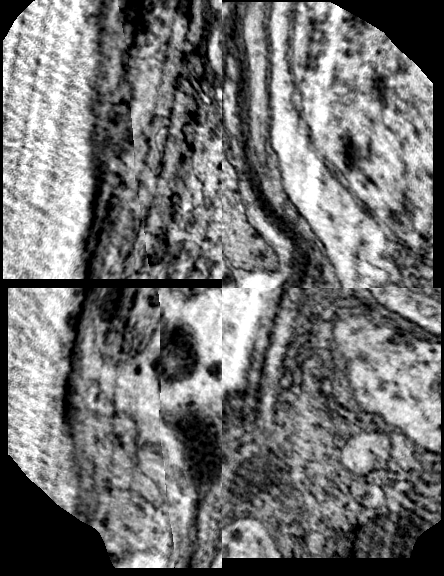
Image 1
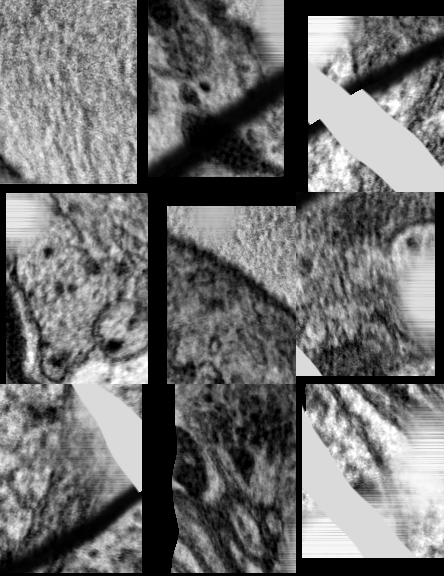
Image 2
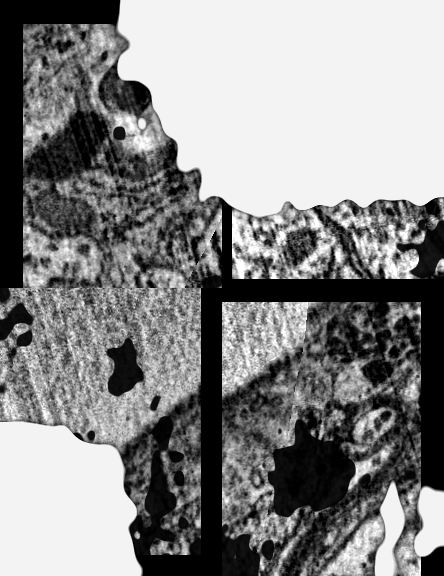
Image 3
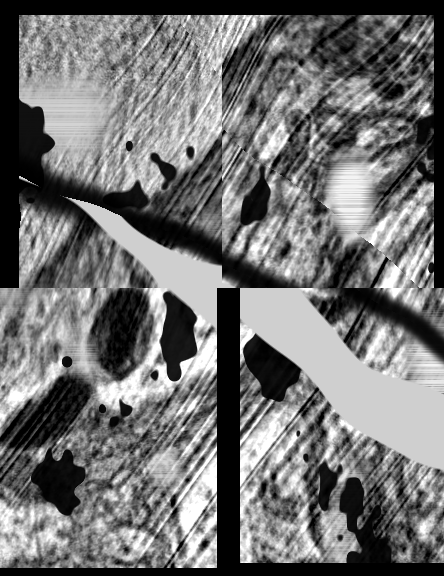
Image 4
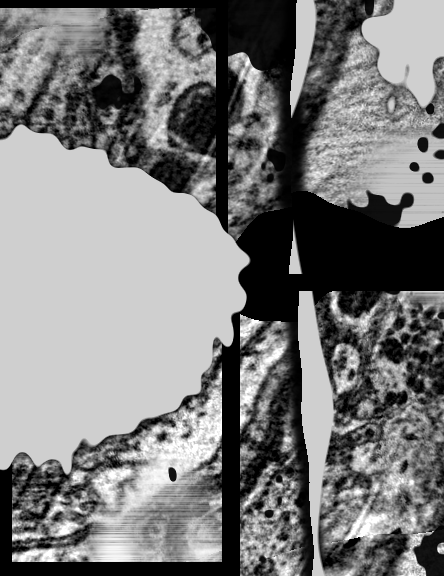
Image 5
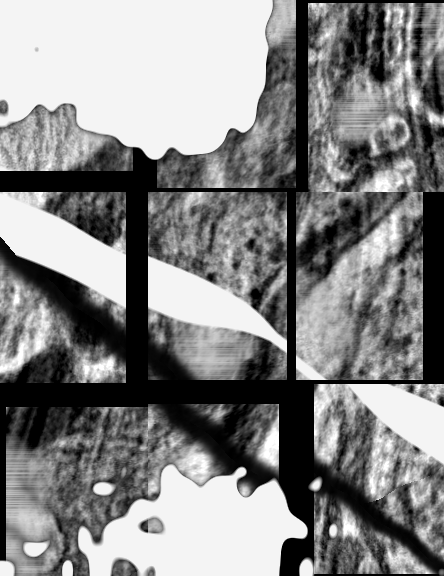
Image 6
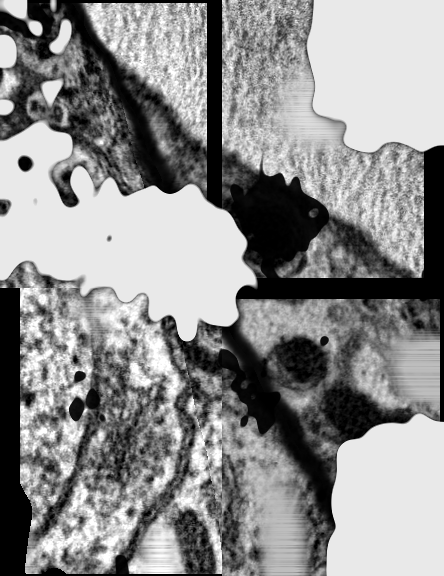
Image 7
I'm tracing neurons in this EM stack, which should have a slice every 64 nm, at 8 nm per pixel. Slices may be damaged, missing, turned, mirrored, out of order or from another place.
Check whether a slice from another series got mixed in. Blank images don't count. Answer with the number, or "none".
none

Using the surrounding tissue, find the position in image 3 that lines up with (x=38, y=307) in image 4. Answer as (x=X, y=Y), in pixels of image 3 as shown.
(x=43, y=63)

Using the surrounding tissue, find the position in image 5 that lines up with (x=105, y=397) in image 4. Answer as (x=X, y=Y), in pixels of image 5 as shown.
(x=155, y=145)

